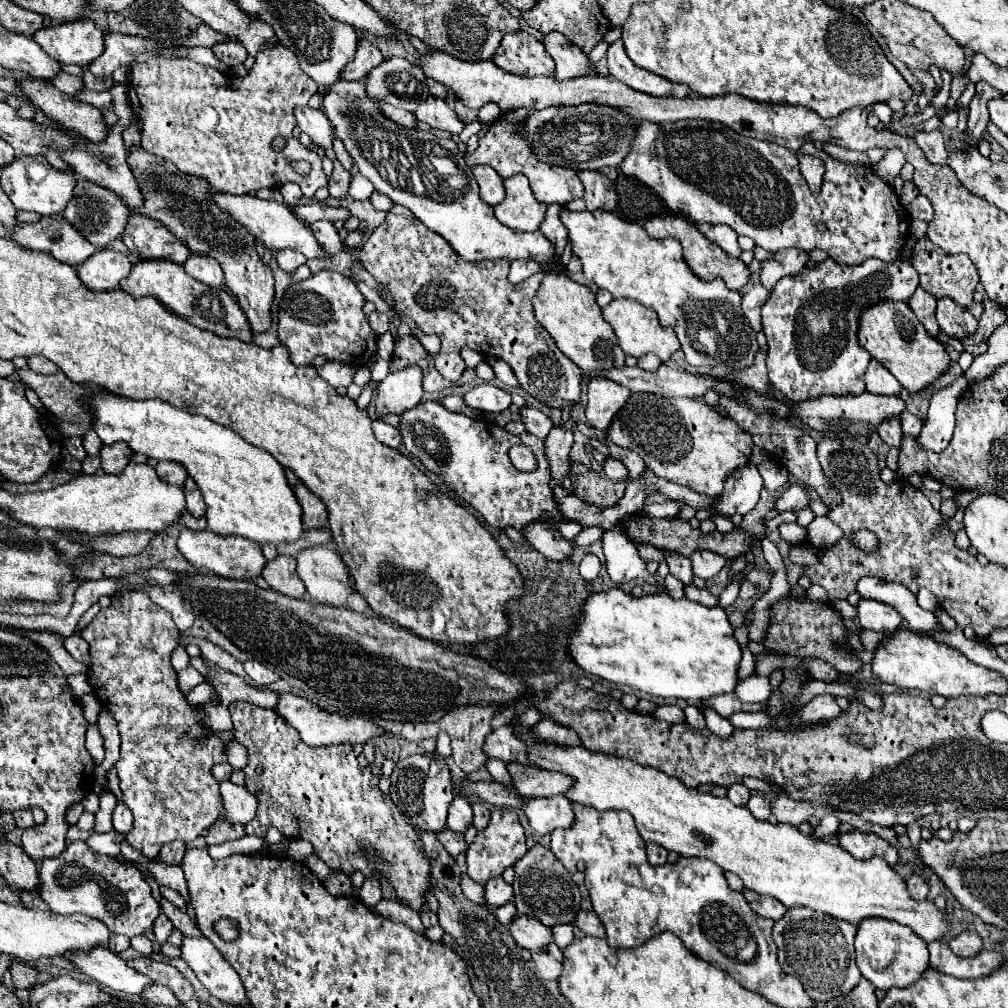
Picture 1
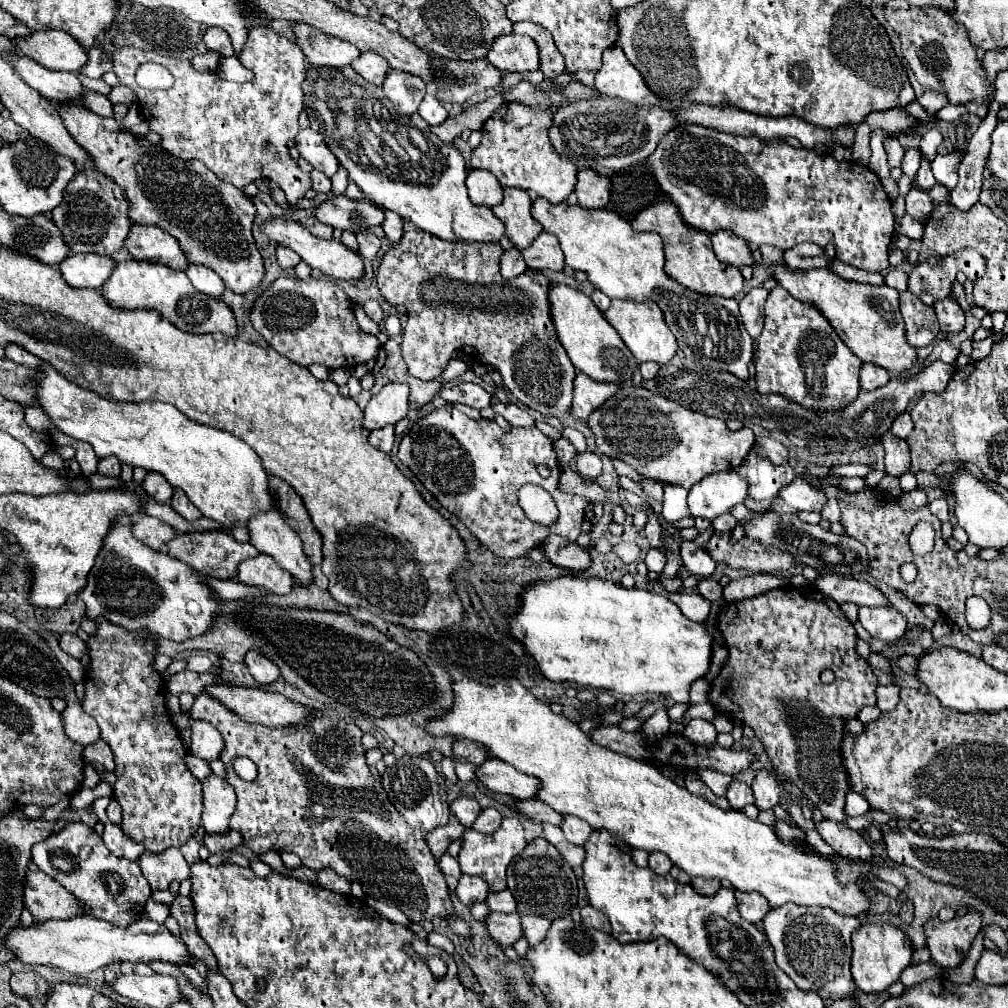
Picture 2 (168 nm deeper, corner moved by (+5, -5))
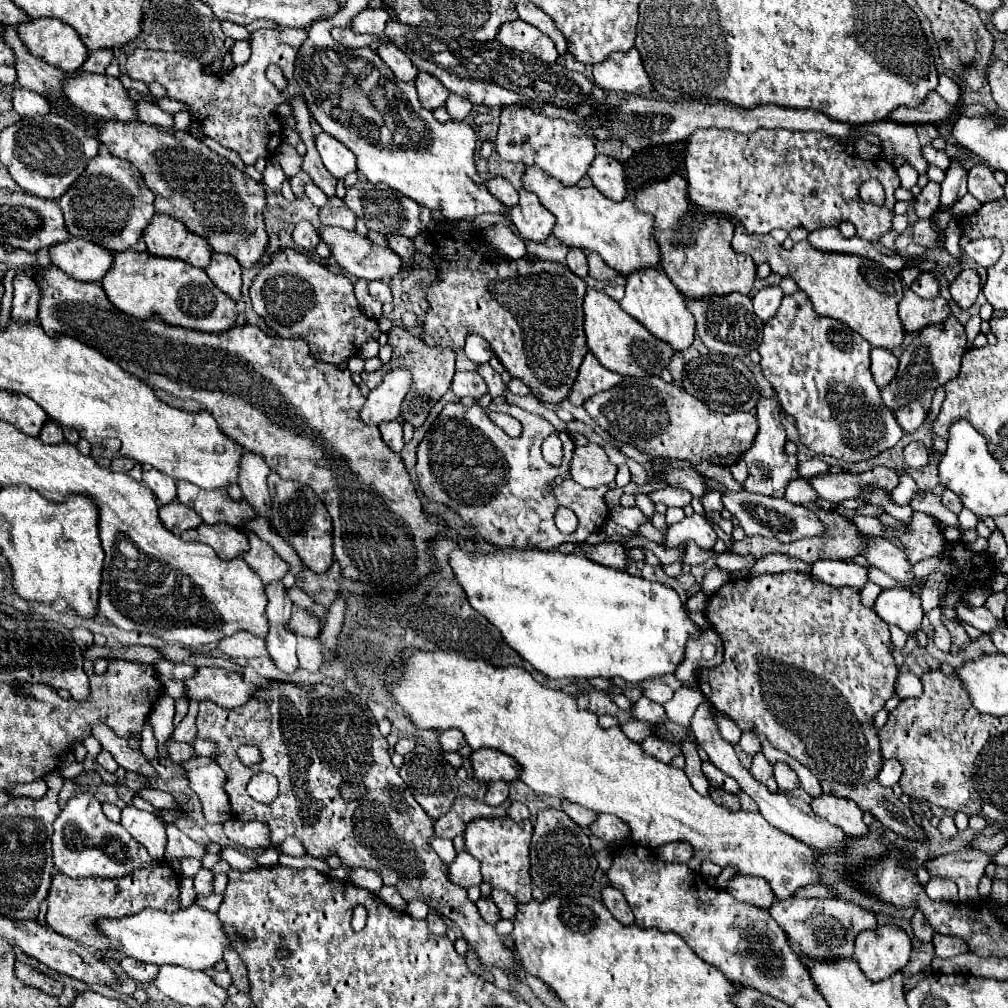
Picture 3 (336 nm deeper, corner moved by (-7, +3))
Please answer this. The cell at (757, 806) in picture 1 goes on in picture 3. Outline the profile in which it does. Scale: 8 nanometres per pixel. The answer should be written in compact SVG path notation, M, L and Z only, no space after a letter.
M775 762L773 764L773 776L777 780L777 786L781 792L789 794L791 790L795 790L799 786L799 780L797 780L797 774L785 764L785 762Z

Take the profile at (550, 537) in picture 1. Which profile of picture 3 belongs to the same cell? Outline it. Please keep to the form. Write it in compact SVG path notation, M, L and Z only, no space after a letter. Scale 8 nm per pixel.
M607 540L607 542L595 544L595 546L581 544L581 546L577 546L577 552L601 566L609 566L609 568L617 568L617 570L623 570L627 566L627 558L625 558L623 546L619 542Z

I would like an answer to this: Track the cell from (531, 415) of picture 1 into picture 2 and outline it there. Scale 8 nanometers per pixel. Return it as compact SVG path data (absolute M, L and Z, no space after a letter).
M493 396L491 398L491 408L495 410L495 414L501 414L511 426L533 426L533 418L513 402L499 402Z

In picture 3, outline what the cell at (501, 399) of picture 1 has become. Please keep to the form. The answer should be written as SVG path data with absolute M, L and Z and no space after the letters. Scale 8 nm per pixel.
M455 372L451 390L463 398L463 396L473 396L481 398L487 394L487 384L479 372Z

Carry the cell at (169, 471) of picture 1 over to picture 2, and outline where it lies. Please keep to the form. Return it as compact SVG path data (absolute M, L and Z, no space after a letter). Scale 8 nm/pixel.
M147 472L147 476L143 478L143 488L145 494L155 502L167 502L173 496L171 484L167 484L167 480L155 472Z

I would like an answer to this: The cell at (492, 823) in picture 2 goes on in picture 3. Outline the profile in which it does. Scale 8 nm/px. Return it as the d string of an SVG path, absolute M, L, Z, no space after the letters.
M513 802L513 804L509 806L507 816L509 816L511 820L515 820L515 822L521 822L521 820L529 818L529 810L527 810L527 806L521 804L521 802Z

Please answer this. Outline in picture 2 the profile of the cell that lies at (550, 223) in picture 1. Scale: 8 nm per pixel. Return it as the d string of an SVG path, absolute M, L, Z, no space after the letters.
M541 232L537 240L521 250L525 264L533 270L553 270L553 272L563 272L565 268L565 256L563 250L559 248L559 240L553 234Z

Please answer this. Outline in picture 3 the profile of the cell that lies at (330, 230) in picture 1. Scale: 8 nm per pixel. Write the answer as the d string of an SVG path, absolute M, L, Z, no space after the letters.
M329 198L329 202L321 208L321 222L343 230L355 230L355 214L339 198Z

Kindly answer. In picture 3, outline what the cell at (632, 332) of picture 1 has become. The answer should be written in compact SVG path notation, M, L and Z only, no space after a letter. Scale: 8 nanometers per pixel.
M663 270L655 272L633 272L627 276L625 298L619 302L621 310L633 316L639 324L643 324L655 338L669 344L675 352L681 352L693 344L695 336L695 318L683 304L683 294L677 286L667 278Z

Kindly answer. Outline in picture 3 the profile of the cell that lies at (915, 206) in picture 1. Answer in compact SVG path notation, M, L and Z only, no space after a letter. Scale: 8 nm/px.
M977 164L969 170L969 194L979 202L991 202L1003 198L1003 188L993 178L989 166Z

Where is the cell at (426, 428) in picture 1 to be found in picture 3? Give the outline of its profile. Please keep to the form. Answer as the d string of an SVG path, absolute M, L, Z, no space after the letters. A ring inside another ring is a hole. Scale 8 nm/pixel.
M447 404L441 414L435 418L435 422L431 424L429 432L423 436L423 440L419 442L417 448L417 476L419 476L419 486L421 490L431 496L437 502L447 504L449 508L453 508L455 512L461 514L461 518L477 532L481 534L489 544L501 548L501 550L557 550L559 544L563 542L585 542L587 536L595 530L601 528L601 524L607 520L609 510L603 502L605 494L607 494L607 486L603 488L595 488L595 490L587 490L581 484L577 484L571 478L571 458L573 458L573 440L561 432L559 438L563 440L563 464L561 466L551 466L543 460L541 456L541 444L543 440L555 432L555 428L543 420L537 414L531 414L527 410L521 410L513 404L491 404L489 406L491 412L503 412L509 414L513 418L517 418L523 424L523 436L521 438L509 438L499 426L495 426L489 420L489 414L481 408L481 406L471 406L465 408L463 404ZM555 476L561 476L563 482L555 488L551 488L551 482ZM557 506L567 506L571 508L577 518L579 518L579 526L573 534L563 536L553 522L553 514L557 510Z

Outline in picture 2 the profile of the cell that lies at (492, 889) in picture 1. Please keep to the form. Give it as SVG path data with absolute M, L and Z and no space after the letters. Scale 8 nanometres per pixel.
M461 874L457 888L455 888L455 894L457 894L459 902L465 906L475 904L475 902L483 902L487 898L487 884L479 876Z

